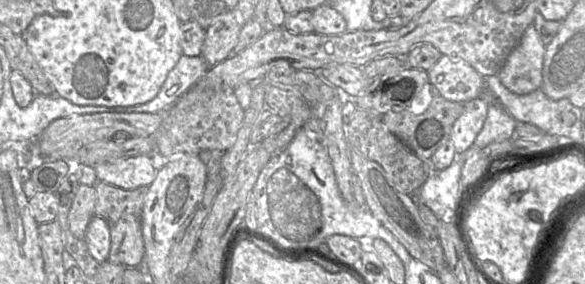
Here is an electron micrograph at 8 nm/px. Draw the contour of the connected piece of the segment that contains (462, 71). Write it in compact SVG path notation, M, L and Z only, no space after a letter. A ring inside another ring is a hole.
M442 55L427 72L429 83L447 100L466 103L485 94L485 78L461 59Z

